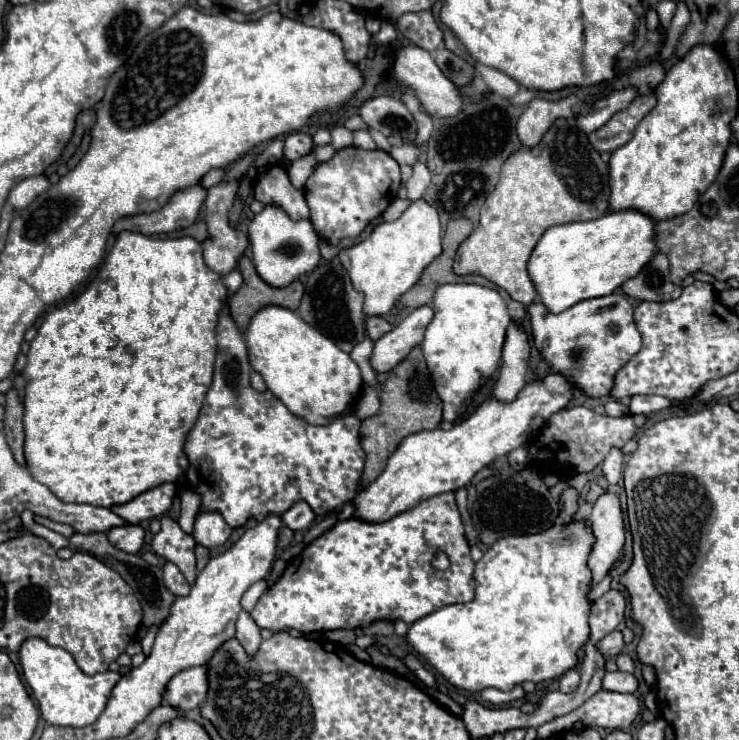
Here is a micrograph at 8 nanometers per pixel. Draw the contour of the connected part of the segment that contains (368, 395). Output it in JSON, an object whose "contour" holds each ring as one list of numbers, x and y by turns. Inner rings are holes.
{"contour":[[363,386,361,398,359,398,357,408,355,408,355,416,357,416,359,420,365,420,367,416,377,414,377,410,379,410,379,394,377,394,377,388,373,388,373,386]]}

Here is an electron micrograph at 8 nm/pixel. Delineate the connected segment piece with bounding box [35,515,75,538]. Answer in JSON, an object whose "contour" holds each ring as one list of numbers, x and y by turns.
{"contour":[[35,515,35,521,39,522,39,524,43,524,44,526,48,527,49,529,55,532,62,534,66,538,69,538,75,533,75,529,73,527,67,524,53,522,52,520,49,520,48,518,43,518,41,516]]}

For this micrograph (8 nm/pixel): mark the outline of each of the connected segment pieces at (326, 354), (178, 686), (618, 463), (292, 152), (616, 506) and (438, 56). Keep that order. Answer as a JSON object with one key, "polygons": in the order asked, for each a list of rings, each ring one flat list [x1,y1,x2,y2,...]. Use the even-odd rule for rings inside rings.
{"polygons":[[[265,306,261,308,249,324,245,338,249,334,249,362,263,376,267,388,295,412,295,416,303,416,309,424,329,424,331,418,341,416,351,410,353,400,359,396,363,378,359,366,351,360,351,356,335,346,333,340,325,338,319,330,311,328,297,312,281,308,281,306]],[[207,664,175,674,165,688,165,702,187,712,207,698]],[[613,448,613,450,609,452,609,456,605,458,605,462,603,462,603,472,605,472,605,476,607,476,607,480,609,480,611,484,617,484,619,478,621,478,623,456,625,456,625,454,623,454,621,448]],[[293,132,285,136,285,148,283,148,283,158,293,162,301,156,305,156,311,150,311,136,307,132]],[[603,492,593,504,589,520,597,540,589,556,589,568,593,570,593,584,597,584,609,572,625,544,625,514,619,494]],[[437,48,433,52,437,66,441,68,441,72,457,86,465,86,471,82,473,78,473,66,469,62,465,62,463,58,459,58,457,54,449,52,447,48]]]}

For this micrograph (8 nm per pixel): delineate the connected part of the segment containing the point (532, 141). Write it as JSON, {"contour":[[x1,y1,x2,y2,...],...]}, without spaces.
{"contour":[[575,96,557,100,557,102,549,102,549,100,541,100,541,98,531,100,517,122,517,136,519,136,521,144,525,148,533,148,535,144,539,144,543,134,551,128,551,124,557,118,573,116,571,106,575,102,577,102]]}

